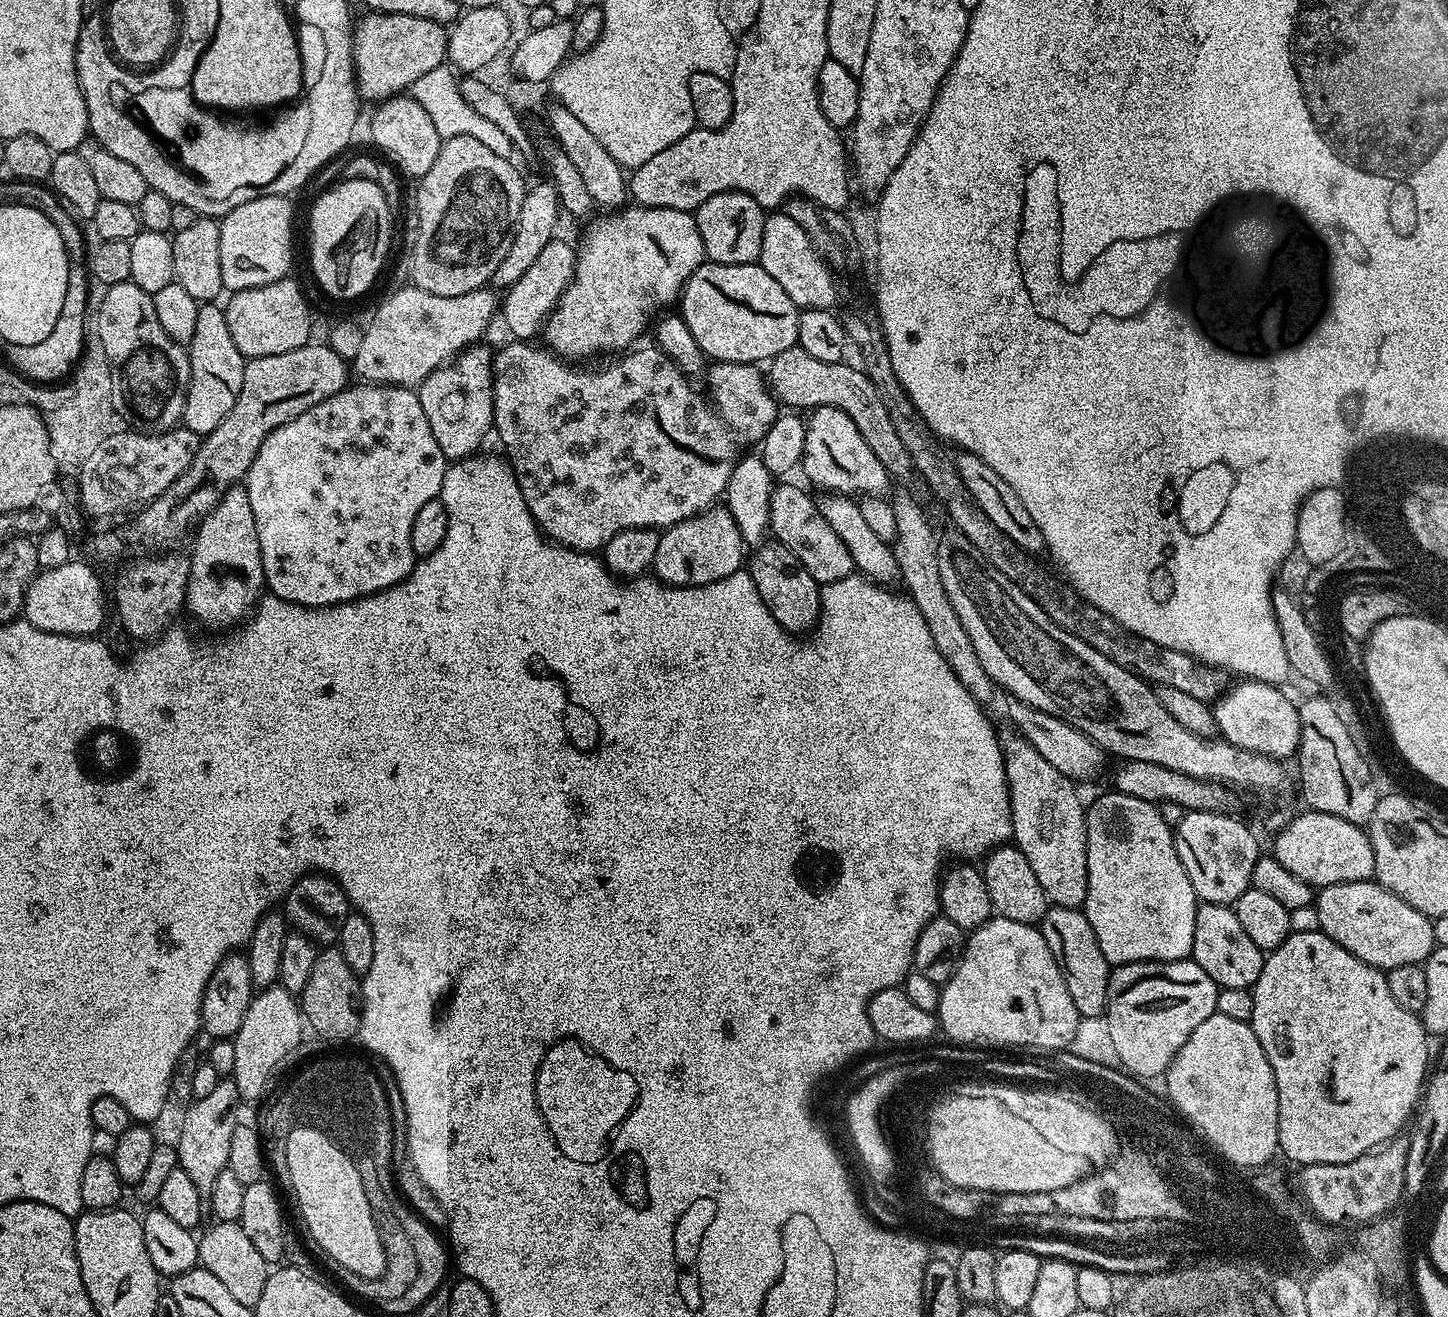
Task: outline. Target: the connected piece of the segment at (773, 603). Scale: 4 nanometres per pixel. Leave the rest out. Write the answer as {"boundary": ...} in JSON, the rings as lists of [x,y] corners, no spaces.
{"boundary":[[[779,542],[768,543],[761,543],[753,551],[757,551],[753,556],[751,553],[746,571],[752,575],[752,581],[762,602],[770,610],[770,614],[774,614],[777,622],[787,632],[807,633],[813,627],[820,610],[821,585],[817,584],[814,578],[810,578],[810,570],[806,570],[806,566],[802,566],[802,562],[798,562],[798,558],[794,558],[794,554],[790,554],[786,546],[782,546]]]}

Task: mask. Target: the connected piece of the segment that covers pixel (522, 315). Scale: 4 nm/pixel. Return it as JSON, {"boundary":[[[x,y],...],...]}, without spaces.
{"boundary":[[[553,238],[549,244],[542,246],[530,270],[526,270],[526,274],[522,274],[522,278],[518,278],[518,282],[514,282],[503,293],[502,320],[504,316],[504,324],[512,335],[509,337],[528,342],[541,335],[544,321],[555,310],[560,295],[568,289],[568,284],[572,281],[575,266],[576,249],[571,243],[568,245],[560,238]]]}

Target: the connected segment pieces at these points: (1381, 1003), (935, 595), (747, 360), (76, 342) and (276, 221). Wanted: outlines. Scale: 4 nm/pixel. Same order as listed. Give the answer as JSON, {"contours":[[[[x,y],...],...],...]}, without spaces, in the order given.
{"contours":[[[[1322,931],[1300,933],[1292,932],[1274,951],[1267,953],[1262,974],[1251,989],[1253,996],[1253,1014],[1250,1021],[1258,1042],[1262,1042],[1262,1050],[1266,1050],[1266,1058],[1274,1070],[1274,1082],[1278,1086],[1278,1138],[1279,1151],[1285,1152],[1296,1166],[1316,1163],[1344,1163],[1366,1155],[1388,1143],[1392,1137],[1402,1132],[1404,1123],[1411,1121],[1414,1109],[1421,1099],[1426,1087],[1428,1068],[1428,1040],[1430,1034],[1424,1028],[1424,1021],[1417,1013],[1402,1010],[1396,999],[1390,995],[1388,977],[1381,969],[1370,966],[1359,960],[1350,950],[1338,946]]],[[[900,496],[891,501],[896,523],[896,539],[894,551],[896,561],[900,567],[902,584],[905,584],[907,595],[918,606],[926,626],[930,626],[930,638],[934,638],[936,655],[941,661],[948,663],[947,668],[953,675],[959,678],[966,690],[970,690],[972,697],[980,703],[980,707],[989,713],[1003,713],[1006,708],[1006,696],[997,688],[990,674],[982,670],[982,662],[978,662],[978,654],[970,642],[970,634],[958,622],[958,614],[954,614],[954,608],[950,606],[950,598],[946,598],[946,590],[942,590],[942,576],[938,574],[938,558],[936,557],[937,533],[932,533],[928,525],[928,516],[920,509],[916,500],[908,496]]],[[[705,262],[690,274],[678,301],[679,315],[684,317],[694,342],[704,351],[709,361],[722,364],[762,364],[786,349],[797,345],[800,309],[790,302],[786,290],[755,264],[713,264]]],[[[68,280],[66,298],[62,302],[62,310],[65,314],[80,312],[77,314],[76,320],[62,318],[58,322],[54,322],[54,330],[50,330],[50,335],[48,335],[47,338],[42,338],[42,342],[38,342],[34,346],[7,345],[7,363],[11,365],[15,371],[19,372],[21,376],[33,382],[39,382],[41,385],[48,386],[53,382],[63,381],[76,367],[84,350],[86,339],[84,323],[86,323],[87,320],[89,323],[90,320],[89,313],[88,316],[84,313],[84,311],[90,308],[89,285],[90,280]]],[[[263,196],[242,202],[220,220],[222,282],[229,293],[266,286],[289,275],[292,268],[292,203],[286,196]]]]}

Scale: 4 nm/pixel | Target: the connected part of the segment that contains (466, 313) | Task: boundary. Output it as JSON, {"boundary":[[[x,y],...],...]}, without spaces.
{"boundary":[[[400,286],[393,296],[388,296],[376,308],[372,321],[364,328],[362,347],[354,361],[354,372],[361,381],[370,384],[395,384],[397,386],[419,386],[434,370],[447,364],[452,357],[473,344],[483,341],[484,331],[498,316],[498,296],[491,287],[485,286],[470,294],[439,296],[415,286]]]}

